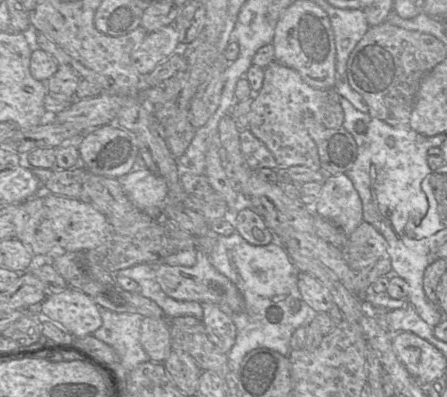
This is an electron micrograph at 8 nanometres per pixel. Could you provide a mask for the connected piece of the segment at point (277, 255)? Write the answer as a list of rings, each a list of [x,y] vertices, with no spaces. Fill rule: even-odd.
[[[234,232],[229,236],[217,235],[216,246],[209,254],[209,260],[214,268],[229,278],[244,297],[244,310],[234,312],[228,305],[218,305],[231,317],[236,326],[236,340],[227,353],[228,365],[235,375],[235,381],[240,364],[247,353],[256,348],[269,348],[288,356],[291,347],[290,340],[294,331],[300,326],[307,325],[315,318],[315,312],[303,299],[298,289],[299,270],[295,267],[284,247],[274,243],[265,246],[256,246],[248,243],[240,234]]]

